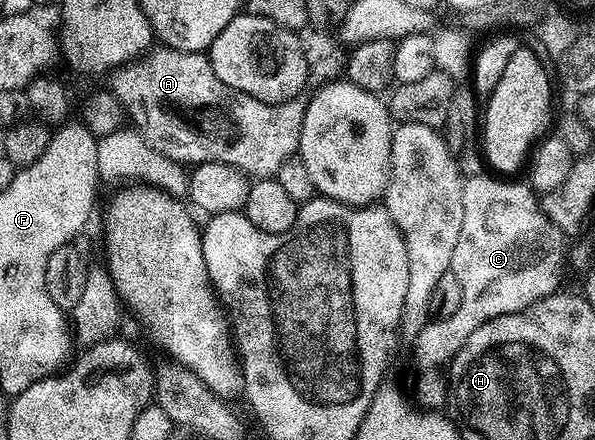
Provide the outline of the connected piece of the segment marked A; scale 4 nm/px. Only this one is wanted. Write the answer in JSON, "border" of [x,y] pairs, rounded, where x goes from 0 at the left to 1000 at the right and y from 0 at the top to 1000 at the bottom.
{"border":[[[277,102],[264,111],[203,155],[190,173],[188,195],[190,214],[208,239],[217,277],[245,314],[250,334],[259,334],[276,348],[276,357],[294,361],[308,375],[370,366],[427,407],[466,400],[471,375],[477,375],[481,361],[496,359],[504,320],[504,284],[511,280],[514,255],[513,223],[486,225],[476,234],[430,230],[430,220],[417,220],[417,211],[403,211],[376,193],[376,184],[370,184],[356,157],[351,123],[338,116],[291,116]]]}

